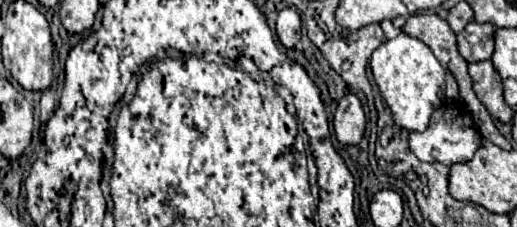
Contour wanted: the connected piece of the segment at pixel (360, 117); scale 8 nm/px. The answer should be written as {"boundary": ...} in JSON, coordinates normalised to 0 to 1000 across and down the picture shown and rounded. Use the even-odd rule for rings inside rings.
{"boundary":[[[669,414],[646,502],[646,573],[658,634],[692,634],[704,599],[708,511],[692,423]]]}

